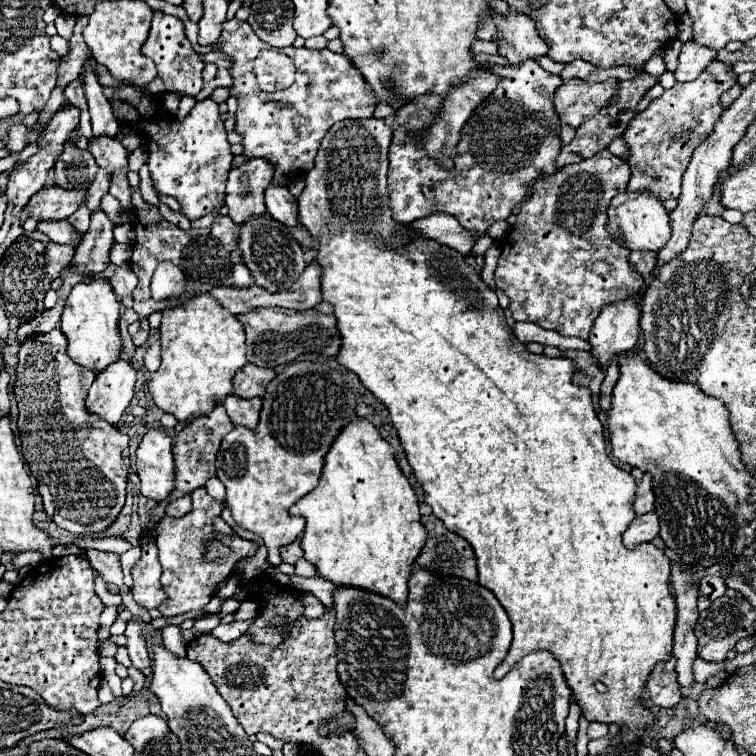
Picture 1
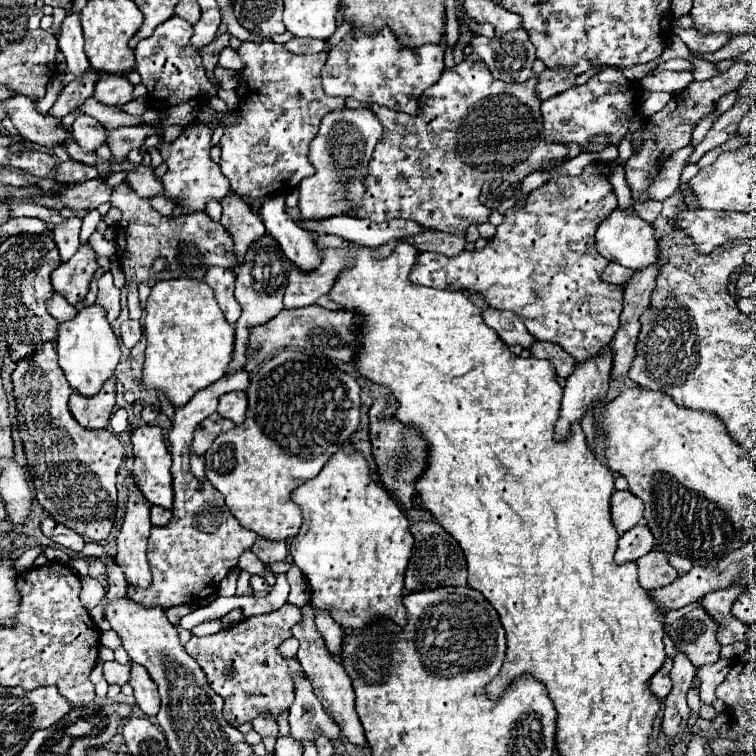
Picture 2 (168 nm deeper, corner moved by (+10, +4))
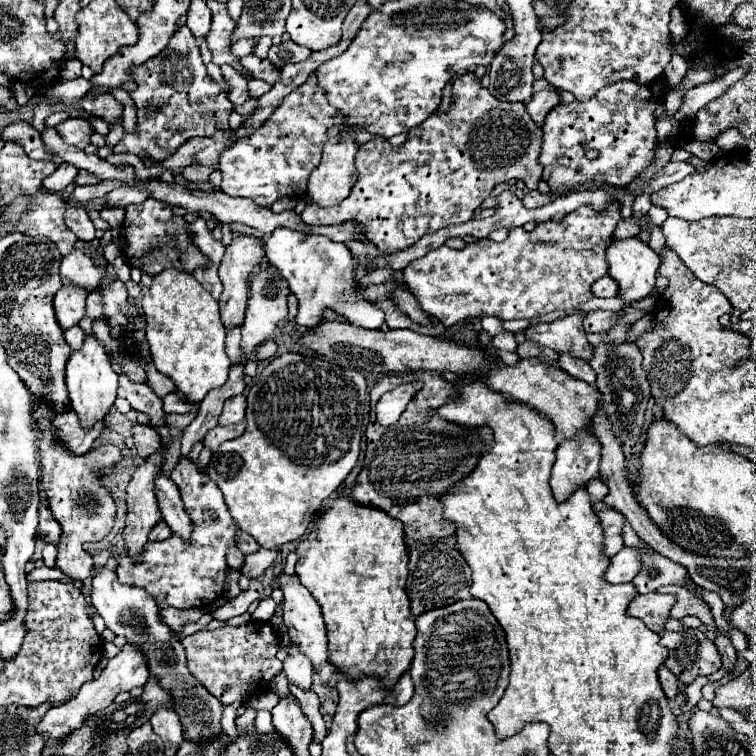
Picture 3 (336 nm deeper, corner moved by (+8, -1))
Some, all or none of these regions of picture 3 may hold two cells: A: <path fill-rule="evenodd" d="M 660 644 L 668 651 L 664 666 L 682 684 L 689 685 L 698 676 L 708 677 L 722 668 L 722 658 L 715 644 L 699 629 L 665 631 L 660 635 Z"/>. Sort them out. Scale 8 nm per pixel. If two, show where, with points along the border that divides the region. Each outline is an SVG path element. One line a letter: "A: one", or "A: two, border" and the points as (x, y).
A: one

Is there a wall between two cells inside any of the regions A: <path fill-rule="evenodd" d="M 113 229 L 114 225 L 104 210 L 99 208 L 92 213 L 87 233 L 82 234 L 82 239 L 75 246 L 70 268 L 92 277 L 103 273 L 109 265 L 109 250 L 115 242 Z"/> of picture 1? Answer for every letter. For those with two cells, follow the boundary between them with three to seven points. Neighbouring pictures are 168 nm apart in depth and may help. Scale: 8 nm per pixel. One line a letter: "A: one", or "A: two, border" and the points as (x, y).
A: one

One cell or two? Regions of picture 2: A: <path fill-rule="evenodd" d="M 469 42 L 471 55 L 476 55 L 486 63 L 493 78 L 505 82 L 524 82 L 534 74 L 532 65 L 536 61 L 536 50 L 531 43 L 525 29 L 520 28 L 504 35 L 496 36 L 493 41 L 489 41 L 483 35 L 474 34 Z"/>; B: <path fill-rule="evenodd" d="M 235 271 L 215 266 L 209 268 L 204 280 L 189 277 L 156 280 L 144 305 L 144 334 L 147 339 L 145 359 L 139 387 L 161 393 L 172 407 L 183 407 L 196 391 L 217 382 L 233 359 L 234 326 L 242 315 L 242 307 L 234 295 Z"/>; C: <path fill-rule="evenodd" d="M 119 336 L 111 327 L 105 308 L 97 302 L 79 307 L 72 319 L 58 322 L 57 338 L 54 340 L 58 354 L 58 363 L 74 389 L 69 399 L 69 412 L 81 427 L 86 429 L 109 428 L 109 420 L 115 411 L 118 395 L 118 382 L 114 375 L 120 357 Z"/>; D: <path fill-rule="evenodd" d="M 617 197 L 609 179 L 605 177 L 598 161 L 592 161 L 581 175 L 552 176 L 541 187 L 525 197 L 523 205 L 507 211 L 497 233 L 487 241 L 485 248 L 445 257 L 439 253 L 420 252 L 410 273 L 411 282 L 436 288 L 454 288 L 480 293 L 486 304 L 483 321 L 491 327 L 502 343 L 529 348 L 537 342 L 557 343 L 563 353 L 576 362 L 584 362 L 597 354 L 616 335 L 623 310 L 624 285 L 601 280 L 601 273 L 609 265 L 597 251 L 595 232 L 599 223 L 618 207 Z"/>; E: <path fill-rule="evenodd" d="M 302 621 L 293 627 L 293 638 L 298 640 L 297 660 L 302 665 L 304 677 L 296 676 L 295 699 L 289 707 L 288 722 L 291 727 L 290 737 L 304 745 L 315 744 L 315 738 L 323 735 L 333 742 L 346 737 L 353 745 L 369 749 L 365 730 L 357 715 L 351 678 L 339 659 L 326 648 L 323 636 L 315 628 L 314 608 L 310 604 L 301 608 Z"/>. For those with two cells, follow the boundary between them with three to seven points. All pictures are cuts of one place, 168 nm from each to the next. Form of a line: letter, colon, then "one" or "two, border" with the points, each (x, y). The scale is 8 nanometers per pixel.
A: one
B: two, border (204, 280), (213, 291), (214, 298), (222, 313), (234, 325)
C: two, border (113, 374), (95, 394), (85, 395), (74, 392)
D: two, border (486, 304), (499, 309), (511, 310), (522, 322), (526, 330), (538, 341)
E: two, border (304, 677), (310, 683), (322, 708), (337, 725), (341, 736)

